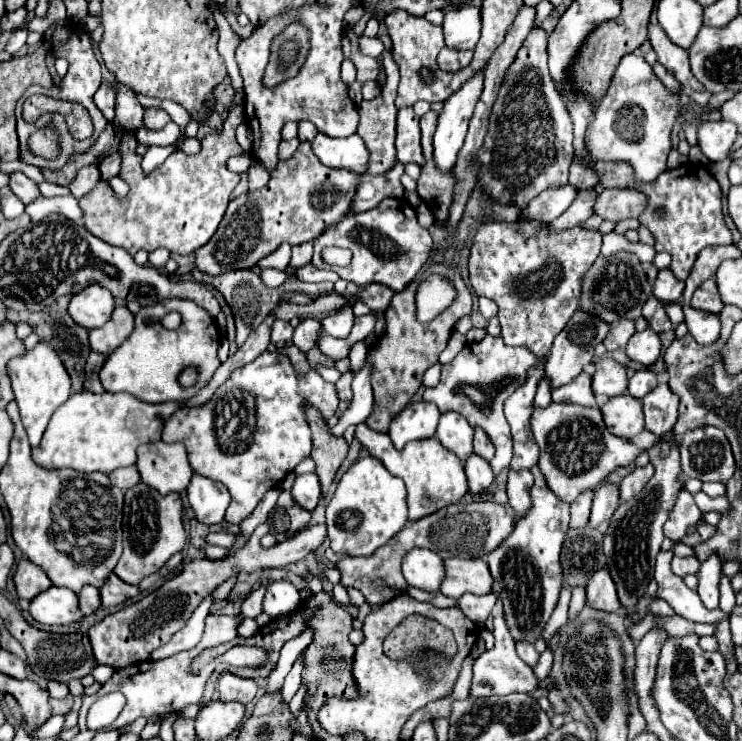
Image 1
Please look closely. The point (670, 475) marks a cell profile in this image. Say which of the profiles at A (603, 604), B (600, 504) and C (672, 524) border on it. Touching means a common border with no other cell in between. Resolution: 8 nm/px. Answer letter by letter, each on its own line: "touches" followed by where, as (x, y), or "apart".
A: touches (615, 585)
B: touches (610, 520)
C: touches (670, 512)

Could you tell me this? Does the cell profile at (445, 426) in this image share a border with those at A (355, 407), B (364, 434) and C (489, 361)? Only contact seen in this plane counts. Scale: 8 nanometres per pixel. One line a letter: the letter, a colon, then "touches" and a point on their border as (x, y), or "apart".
A: apart
B: touches (448, 450)
C: touches (461, 415)

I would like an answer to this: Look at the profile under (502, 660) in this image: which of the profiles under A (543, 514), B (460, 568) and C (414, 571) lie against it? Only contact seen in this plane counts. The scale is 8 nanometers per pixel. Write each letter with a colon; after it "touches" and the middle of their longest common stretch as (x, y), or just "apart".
A: touches (508, 627)
B: apart
C: apart

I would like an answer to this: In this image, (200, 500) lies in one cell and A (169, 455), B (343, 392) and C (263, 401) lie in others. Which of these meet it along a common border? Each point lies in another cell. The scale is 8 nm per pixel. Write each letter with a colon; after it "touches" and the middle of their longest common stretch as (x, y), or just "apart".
A: touches (189, 482)
B: apart
C: touches (222, 484)

